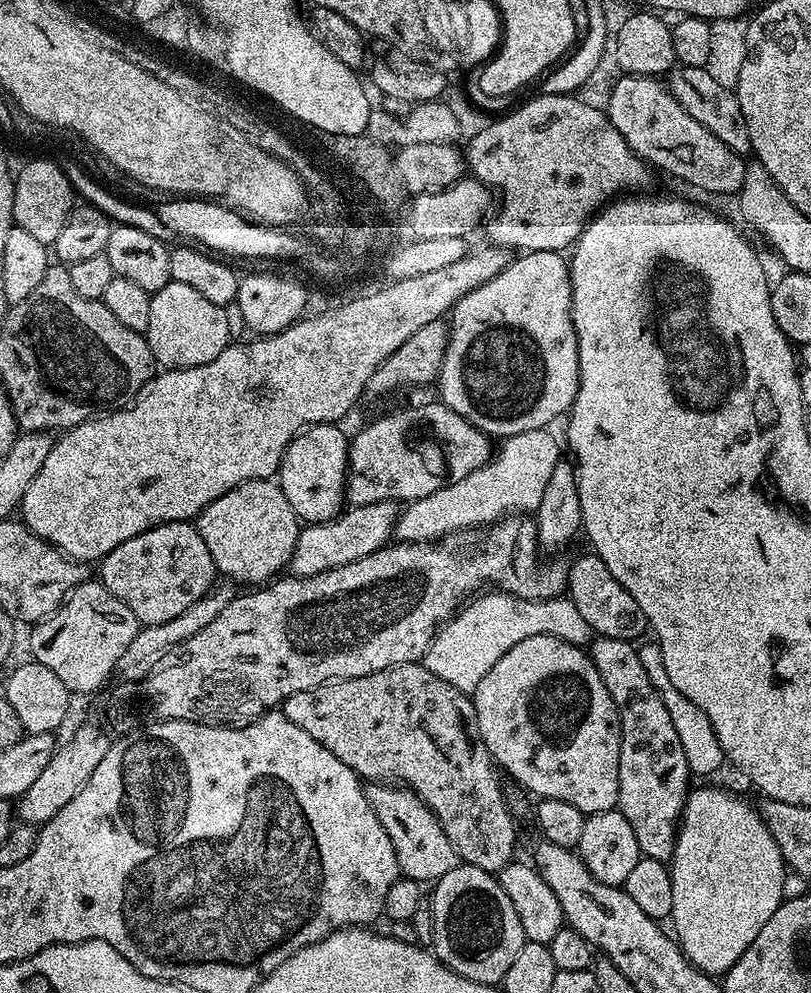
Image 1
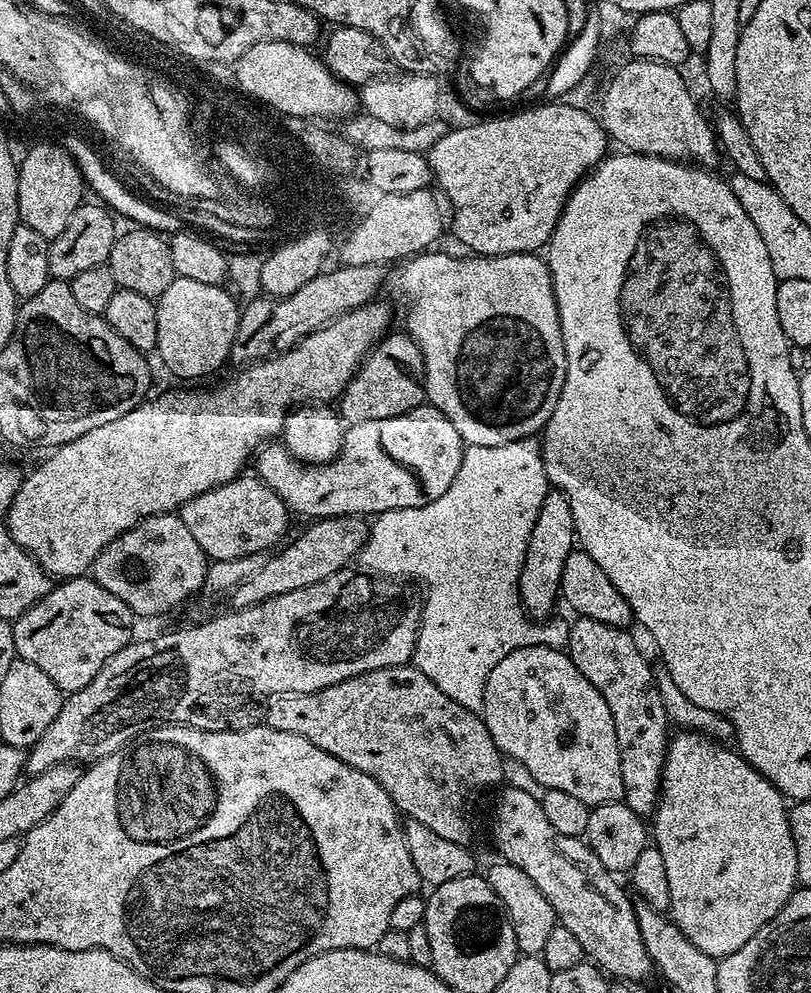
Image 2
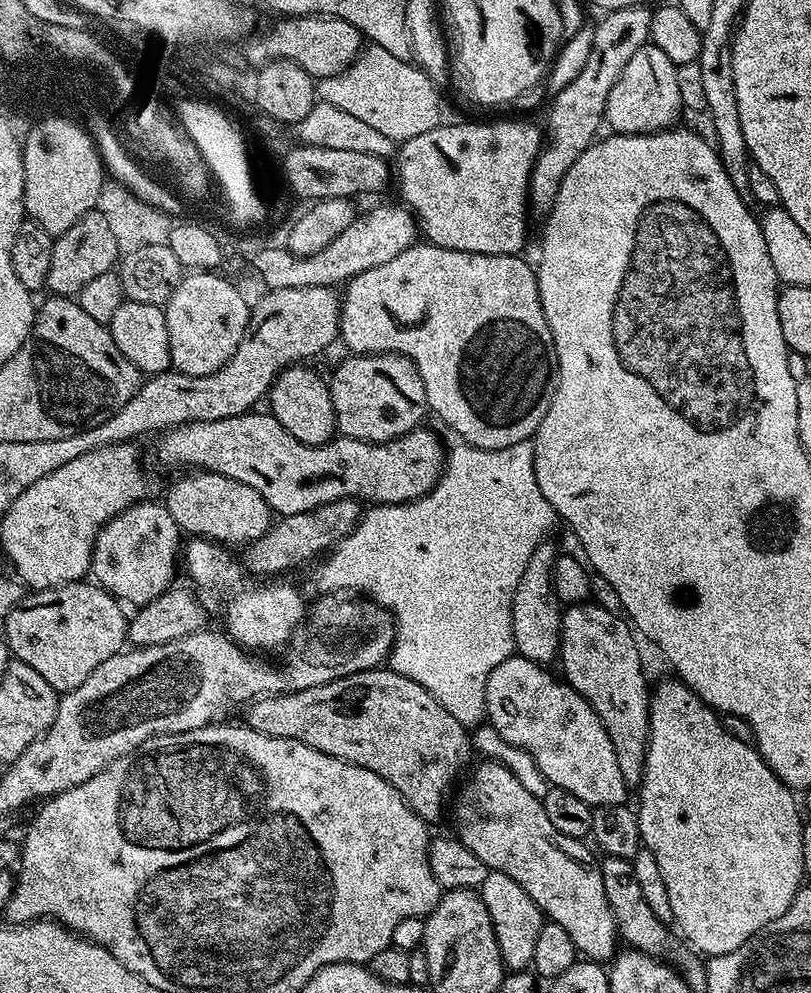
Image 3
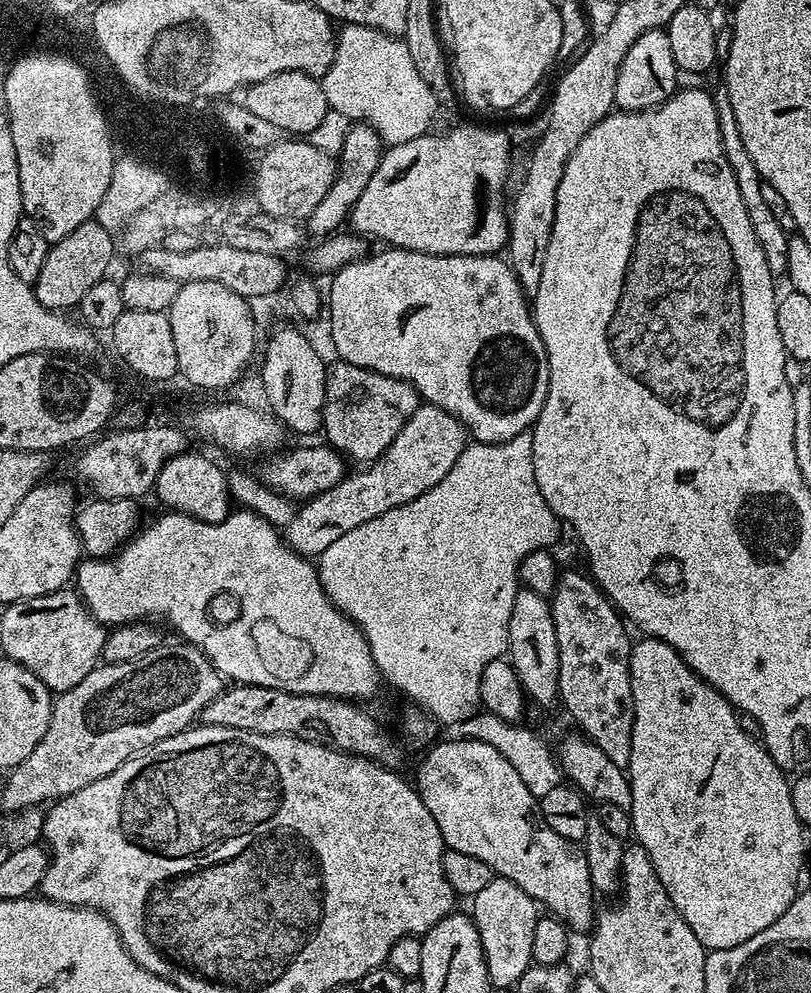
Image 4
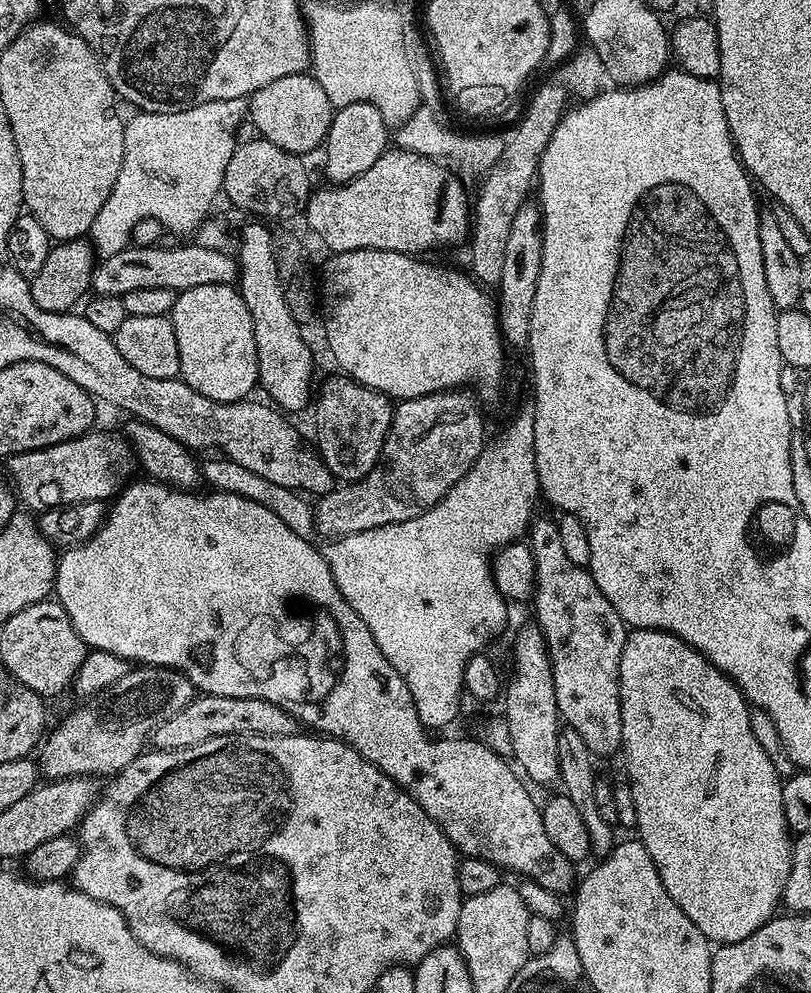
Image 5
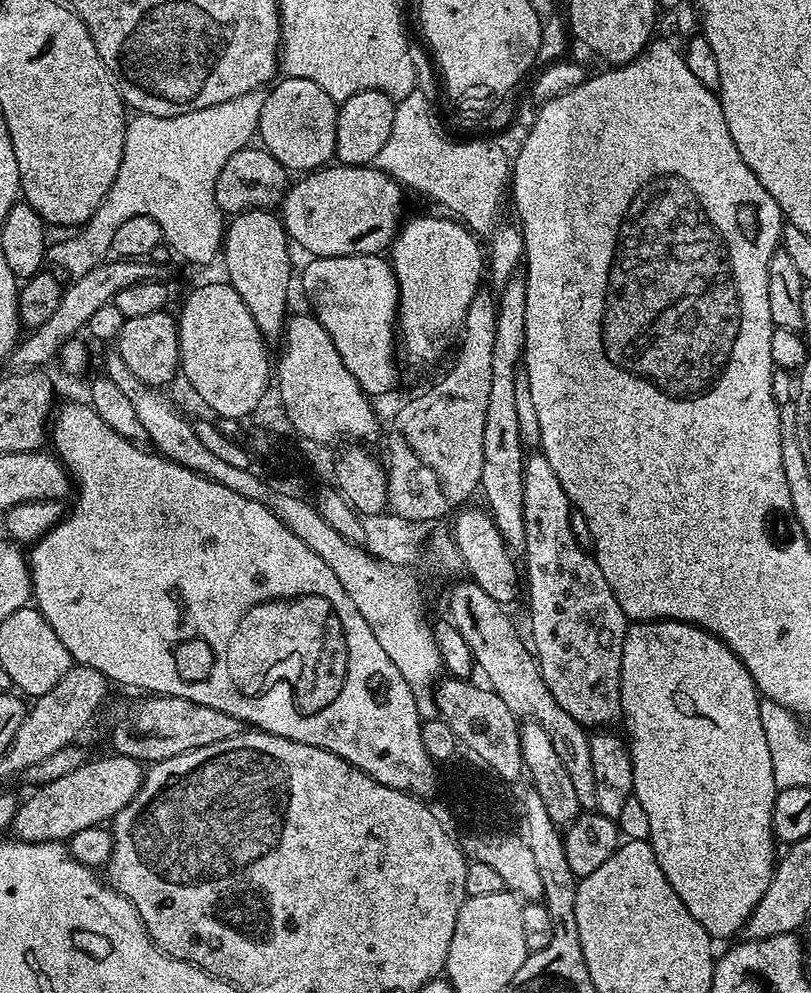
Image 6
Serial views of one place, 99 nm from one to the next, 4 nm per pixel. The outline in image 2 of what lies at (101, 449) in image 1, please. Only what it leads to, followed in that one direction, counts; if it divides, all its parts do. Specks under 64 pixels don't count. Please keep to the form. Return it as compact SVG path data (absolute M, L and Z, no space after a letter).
M381 302L362 304L360 307L342 314L336 320L332 320L324 328L311 332L306 338L300 340L296 347L289 352L280 352L277 356L271 356L267 360L259 360L255 364L245 365L237 374L223 382L216 390L190 390L187 394L170 394L167 398L152 400L145 399L143 404L132 408L122 418L114 418L114 422L106 422L106 426L97 426L94 430L82 434L82 438L74 438L74 442L66 442L58 448L53 448L47 453L48 456L32 473L25 475L20 482L18 494L14 494L14 502L8 508L6 527L8 533L18 542L33 558L43 566L44 571L53 578L71 578L83 576L92 567L92 563L98 558L98 554L114 538L126 534L138 522L142 522L151 516L157 516L163 512L175 513L190 498L198 498L198 494L206 494L206 490L214 490L226 482L235 480L237 476L249 467L250 461L255 457L257 451L265 444L275 441L284 431L284 420L289 412L297 406L324 406L329 402L339 401L346 386L354 378L354 374L360 365L364 363L368 353L389 335L392 324L392 312Z

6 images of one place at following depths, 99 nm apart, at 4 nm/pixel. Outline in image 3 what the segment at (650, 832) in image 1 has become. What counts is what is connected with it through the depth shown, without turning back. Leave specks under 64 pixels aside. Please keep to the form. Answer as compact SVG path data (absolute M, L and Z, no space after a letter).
M581 602L563 609L558 664L564 667L566 683L590 702L602 726L606 726L622 778L629 786L636 786L644 773L648 749L650 683L644 677L633 625L623 615L615 616L610 609L592 603Z

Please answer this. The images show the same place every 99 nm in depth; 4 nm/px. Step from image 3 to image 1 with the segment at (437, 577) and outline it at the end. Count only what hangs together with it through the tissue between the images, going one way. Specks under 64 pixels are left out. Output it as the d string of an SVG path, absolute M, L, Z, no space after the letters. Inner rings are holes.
M548 428L526 430L522 434L514 434L503 441L504 444L493 451L487 464L466 474L466 478L458 478L450 486L442 490L434 490L421 500L411 501L408 508L399 513L396 518L395 539L400 542L435 542L450 532L461 532L464 528L487 526L504 519L509 514L535 513L538 502L542 502L542 493L546 490L546 482L550 482L550 474L554 466L562 458L562 444L556 441L556 436ZM488 590L469 599L451 620L439 625L422 663L438 674L442 682L450 682L450 686L460 692L471 694L475 692L478 682L490 674L494 662L506 654L506 650L518 646L518 642L525 638L535 636L553 636L584 646L593 639L594 633L590 626L586 626L586 618L578 614L578 606L574 606L572 600L527 600L508 592Z

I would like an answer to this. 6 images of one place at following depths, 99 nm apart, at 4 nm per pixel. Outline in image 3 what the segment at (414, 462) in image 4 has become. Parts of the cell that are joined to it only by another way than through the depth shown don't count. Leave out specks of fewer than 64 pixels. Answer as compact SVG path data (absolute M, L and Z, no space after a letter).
M355 498L339 500L318 506L314 510L302 510L302 514L281 516L269 528L266 535L243 549L242 564L249 573L272 576L274 572L288 572L318 552L327 553L340 543L359 522L362 515L361 501Z

